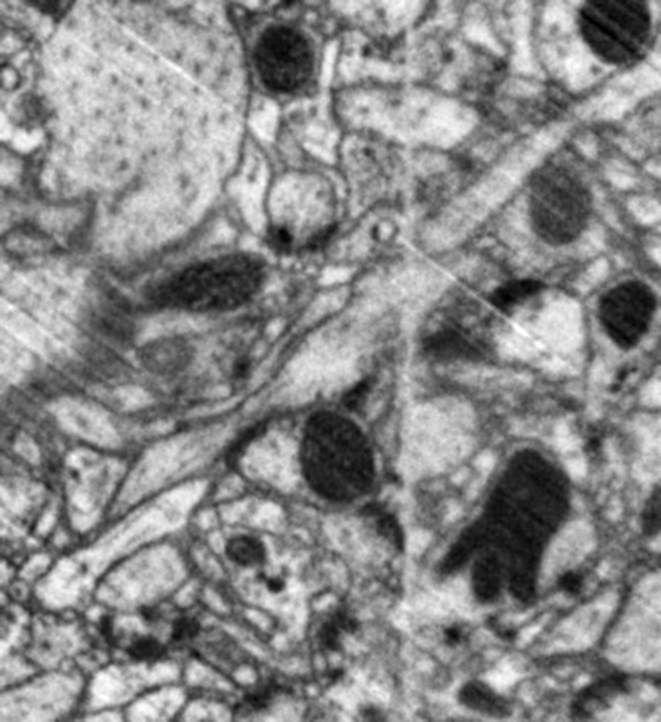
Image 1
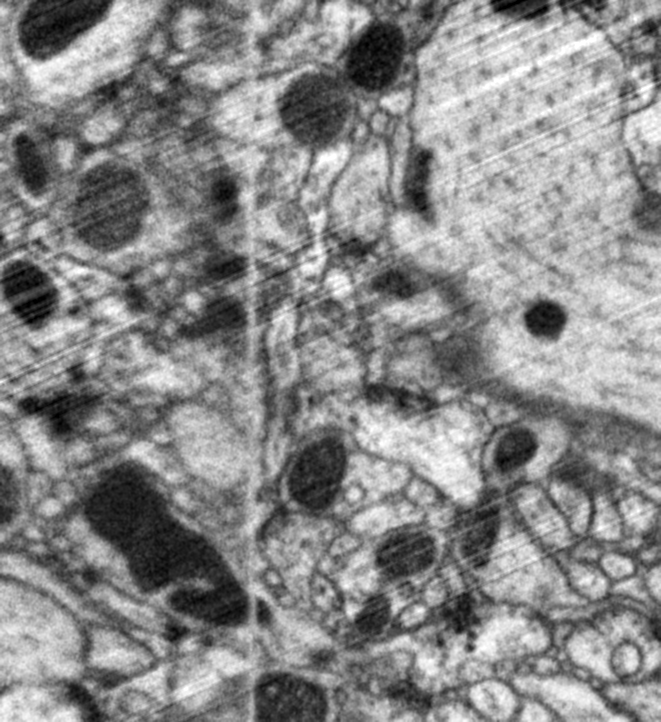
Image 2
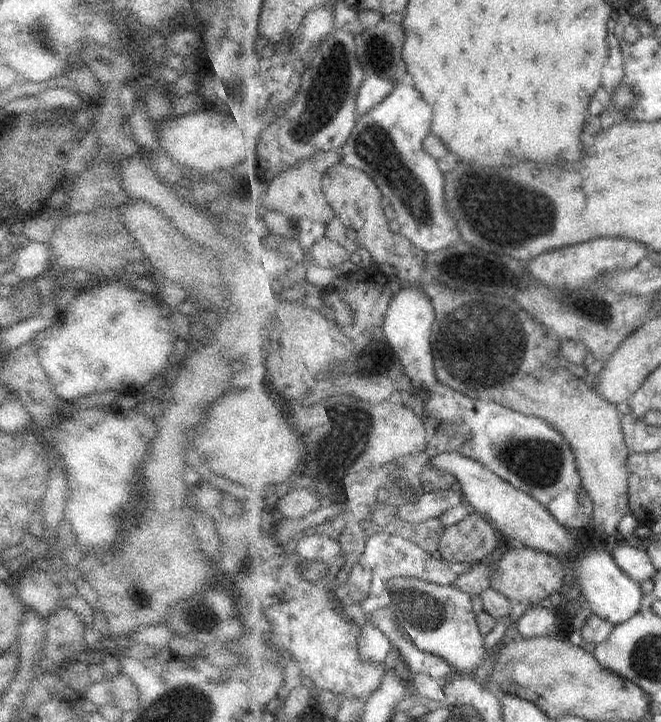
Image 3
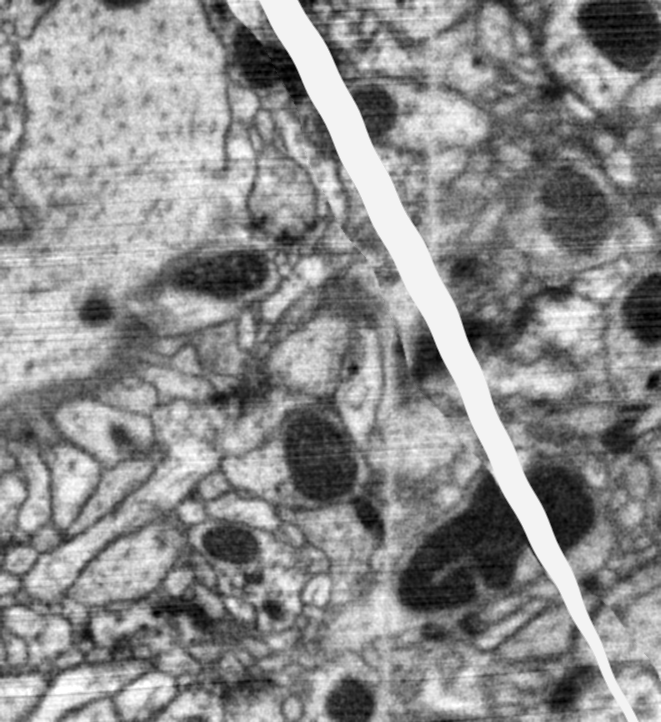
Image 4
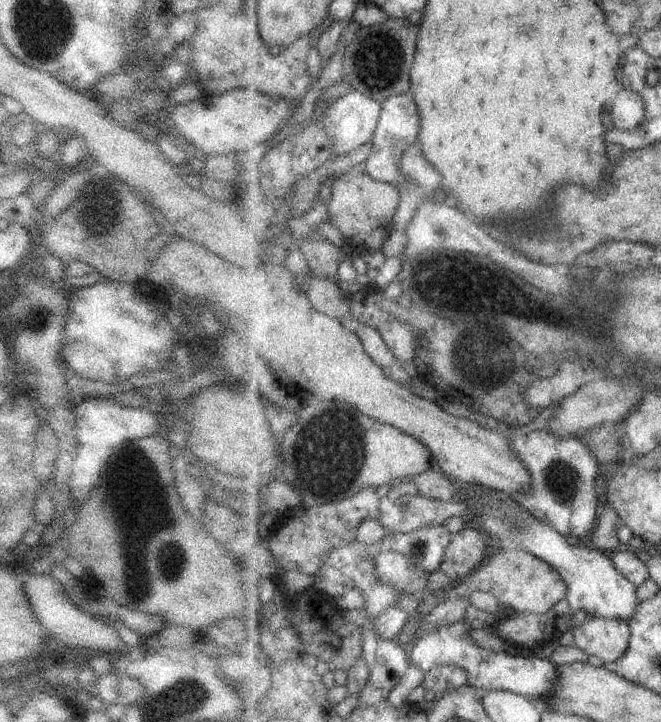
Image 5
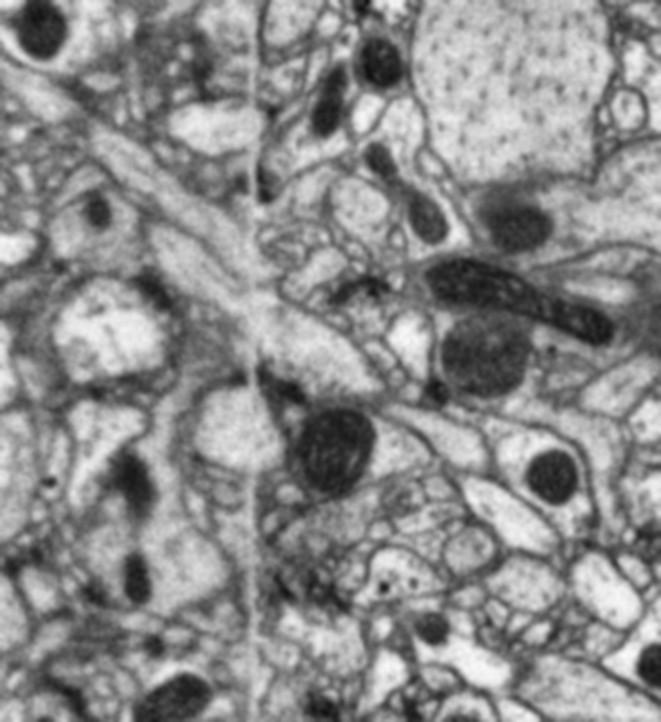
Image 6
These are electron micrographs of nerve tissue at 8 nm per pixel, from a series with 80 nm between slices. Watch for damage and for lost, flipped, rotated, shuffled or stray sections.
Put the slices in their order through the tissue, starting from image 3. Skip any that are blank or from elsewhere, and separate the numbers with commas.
3, 6, 5, 1, 4, 2

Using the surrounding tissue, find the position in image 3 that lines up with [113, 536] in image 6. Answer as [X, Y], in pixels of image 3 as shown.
[117, 547]

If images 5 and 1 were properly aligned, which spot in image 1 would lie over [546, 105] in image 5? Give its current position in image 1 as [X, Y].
[114, 105]

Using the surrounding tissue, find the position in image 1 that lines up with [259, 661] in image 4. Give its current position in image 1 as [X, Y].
[270, 671]

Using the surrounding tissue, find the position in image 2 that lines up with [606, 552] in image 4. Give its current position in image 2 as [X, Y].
[70, 544]

